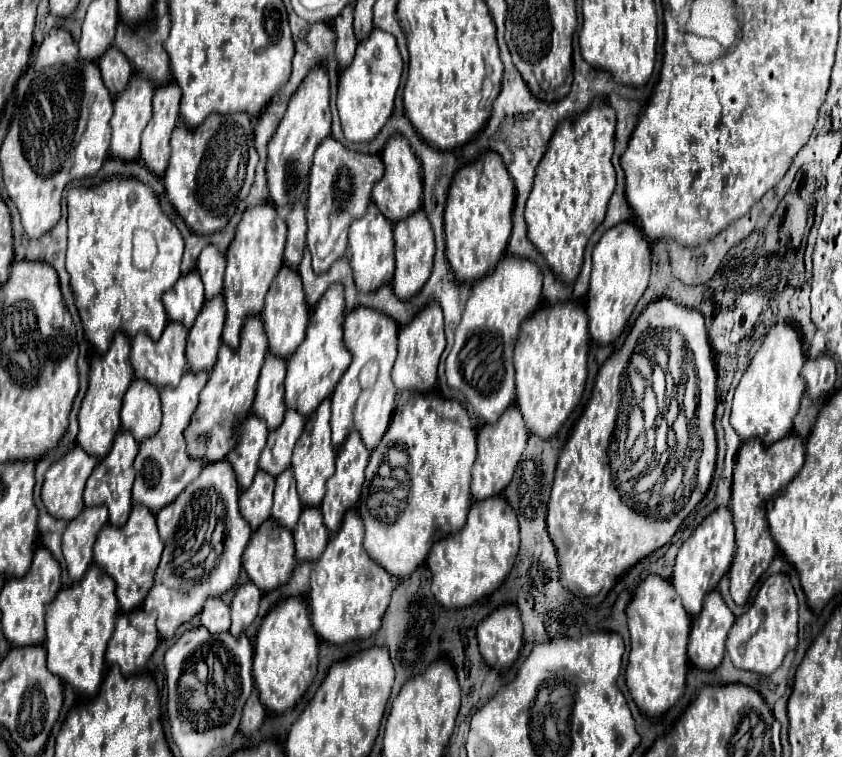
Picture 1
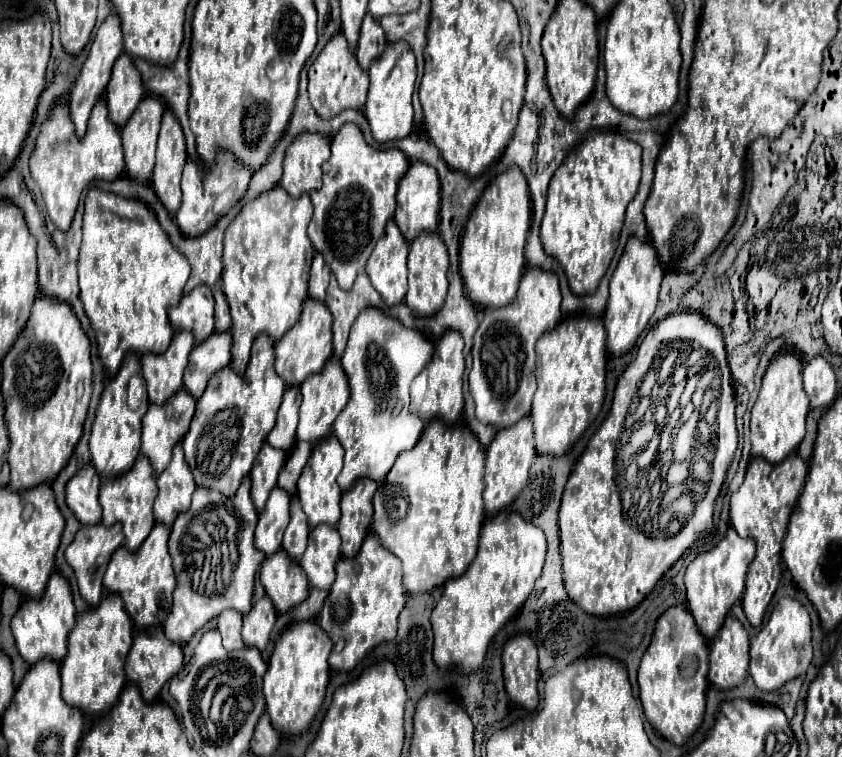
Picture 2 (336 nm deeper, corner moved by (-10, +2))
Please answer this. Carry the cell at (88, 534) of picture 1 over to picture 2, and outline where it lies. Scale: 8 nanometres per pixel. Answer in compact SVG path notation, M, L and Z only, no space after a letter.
M103 524L81 526L81 530L77 532L73 544L69 544L69 548L65 550L65 560L69 562L69 566L75 572L79 594L93 608L103 598L103 574L107 570L107 564L111 560L111 554L123 544L123 540L125 540L125 536L123 536L123 530L121 530L119 524L115 524L113 528L105 528Z

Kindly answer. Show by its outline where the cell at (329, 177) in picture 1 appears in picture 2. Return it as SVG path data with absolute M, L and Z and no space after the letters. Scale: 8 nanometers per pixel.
M355 124L341 126L333 136L331 156L323 164L323 186L311 192L315 214L309 224L309 240L313 248L323 254L343 290L351 290L375 244L385 234L387 220L393 220L397 186L407 170L409 160L399 148L377 150L369 146Z

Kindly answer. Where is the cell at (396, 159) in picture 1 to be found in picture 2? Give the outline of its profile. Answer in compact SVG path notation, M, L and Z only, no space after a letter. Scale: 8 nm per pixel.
M411 162L409 172L405 174L397 190L397 210L395 210L395 224L399 226L407 242L413 242L421 232L437 232L439 200L441 200L441 188L439 188L437 170L425 162L417 162L417 164Z

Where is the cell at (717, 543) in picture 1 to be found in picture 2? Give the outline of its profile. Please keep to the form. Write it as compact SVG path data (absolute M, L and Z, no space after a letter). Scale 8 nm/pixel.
M733 528L725 534L725 538L713 546L711 550L699 554L685 572L685 586L687 586L687 608L693 614L699 632L713 640L713 636L719 632L721 624L725 622L731 606L743 596L745 590L745 574L753 560L755 544L749 538L741 538Z

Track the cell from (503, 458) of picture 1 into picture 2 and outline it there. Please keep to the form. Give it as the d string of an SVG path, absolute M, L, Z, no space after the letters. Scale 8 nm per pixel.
M529 416L525 420L519 420L517 424L503 428L497 432L495 440L487 448L487 458L485 458L485 512L489 516L495 516L503 508L511 506L513 500L519 496L519 492L525 488L527 478L529 478L529 468L533 460L537 458L535 450L535 440L533 440L533 422Z

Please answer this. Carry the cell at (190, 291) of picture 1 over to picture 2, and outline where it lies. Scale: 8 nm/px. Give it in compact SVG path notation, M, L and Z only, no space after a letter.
M195 288L189 294L181 296L181 302L175 308L169 308L167 316L175 330L189 330L195 336L195 342L201 344L213 334L213 292L211 288Z

